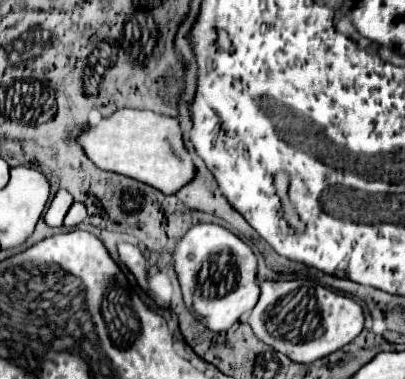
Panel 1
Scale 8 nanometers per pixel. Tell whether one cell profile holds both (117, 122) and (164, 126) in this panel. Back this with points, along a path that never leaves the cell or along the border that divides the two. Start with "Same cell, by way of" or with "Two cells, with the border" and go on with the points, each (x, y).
Same cell, by way of (141, 124)

